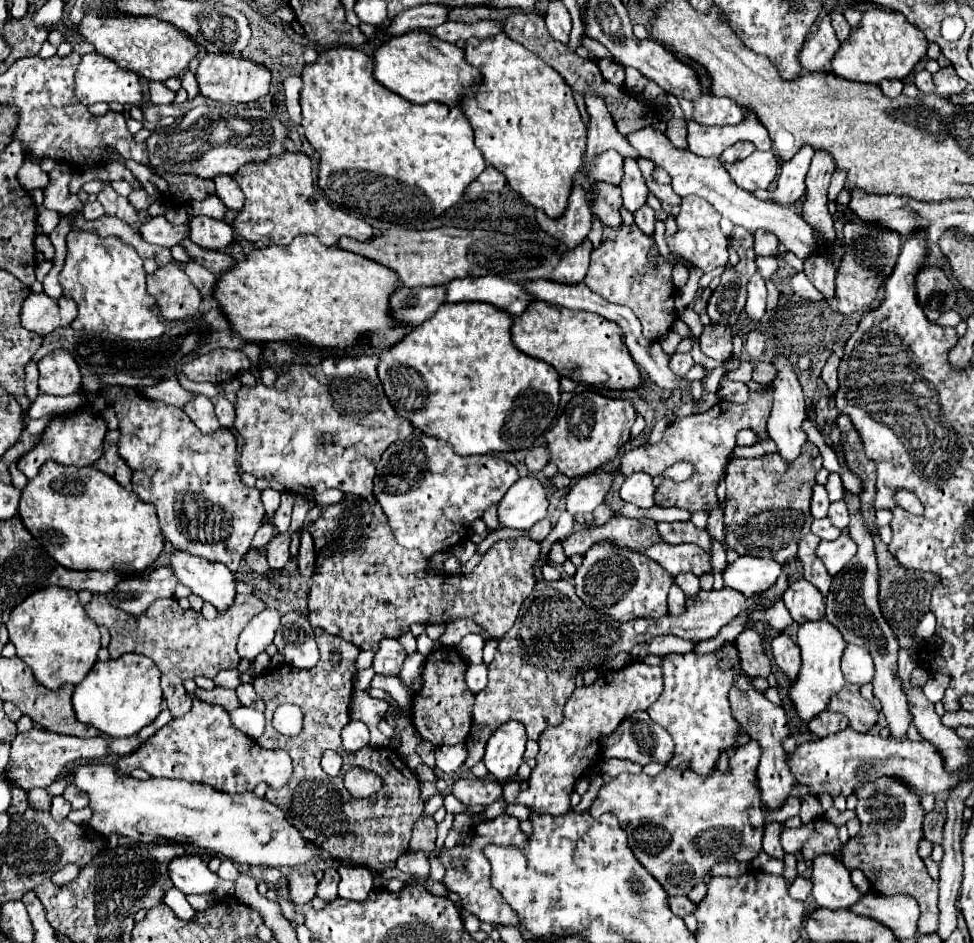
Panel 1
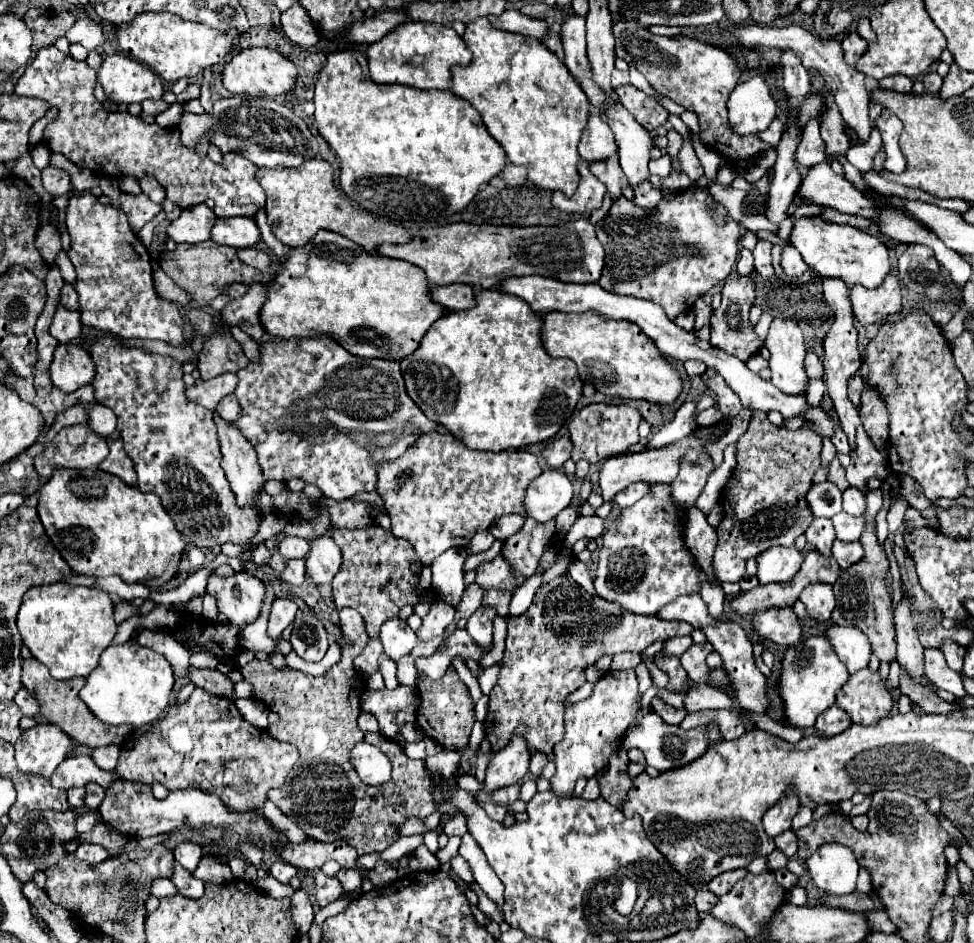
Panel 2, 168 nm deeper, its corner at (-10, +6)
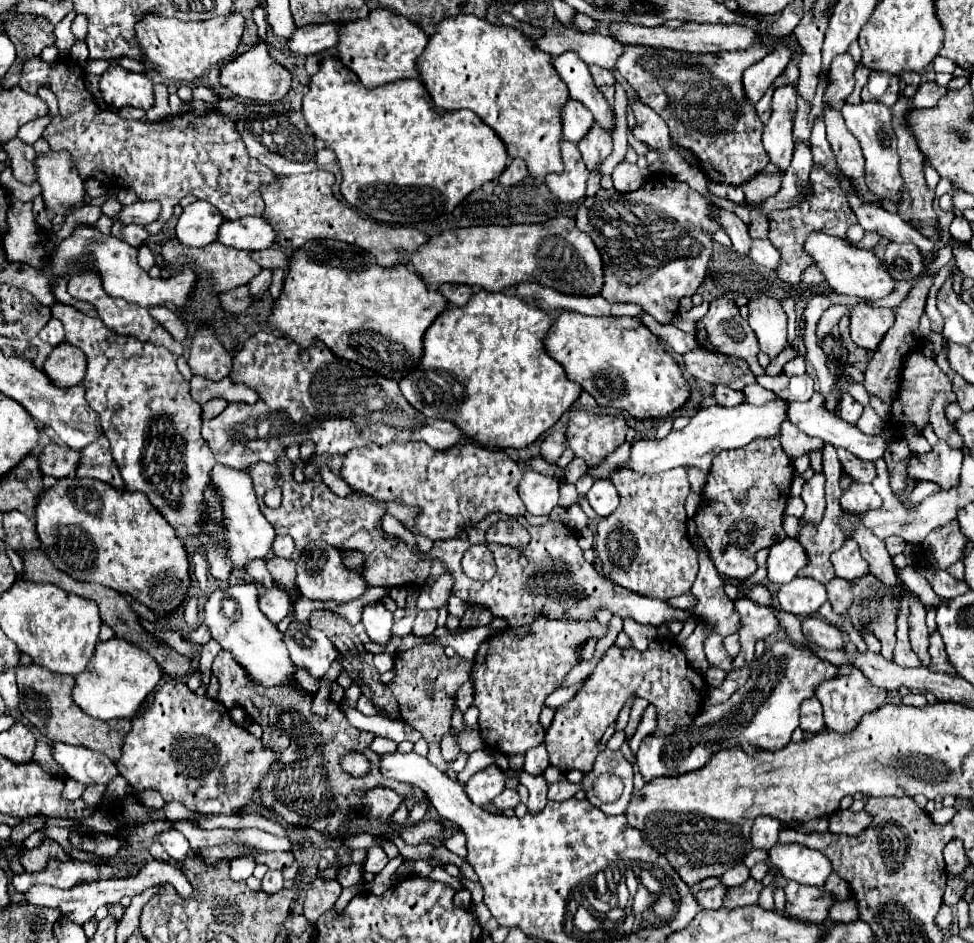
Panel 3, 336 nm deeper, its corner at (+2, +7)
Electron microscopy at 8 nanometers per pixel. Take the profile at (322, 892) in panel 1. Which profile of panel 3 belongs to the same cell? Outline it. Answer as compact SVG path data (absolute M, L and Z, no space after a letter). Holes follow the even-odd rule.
M359 864L343 866L343 870L339 870L337 882L339 882L343 888L349 888L349 886L359 884L359 882L361 882L361 870L359 870Z

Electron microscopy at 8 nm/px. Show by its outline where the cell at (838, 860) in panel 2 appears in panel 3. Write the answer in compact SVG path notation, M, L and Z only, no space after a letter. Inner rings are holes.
M777 844L771 848L771 866L777 868L787 880L799 884L823 886L833 872L829 858L821 850L811 850L801 844Z

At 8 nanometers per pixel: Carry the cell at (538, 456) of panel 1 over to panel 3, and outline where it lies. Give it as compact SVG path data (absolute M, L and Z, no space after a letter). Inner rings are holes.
M551 432L543 444L541 444L541 456L547 458L547 462L555 462L565 450L565 434Z

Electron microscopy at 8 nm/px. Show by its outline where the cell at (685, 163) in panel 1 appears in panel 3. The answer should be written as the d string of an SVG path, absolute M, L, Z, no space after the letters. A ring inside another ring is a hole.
M815 232L815 234L809 234L809 238L805 242L805 250L807 250L807 254L811 254L813 264L825 276L825 282L837 294L857 296L863 300L879 300L879 298L891 294L895 288L895 280L889 276L883 262L871 250L853 246L847 238L831 238L829 234Z

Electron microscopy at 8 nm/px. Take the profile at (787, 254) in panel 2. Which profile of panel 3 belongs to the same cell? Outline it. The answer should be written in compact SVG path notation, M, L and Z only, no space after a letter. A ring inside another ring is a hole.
M755 240L751 246L751 258L757 264L775 270L779 266L781 256L779 256L779 250L775 250L775 246L771 246L769 240Z

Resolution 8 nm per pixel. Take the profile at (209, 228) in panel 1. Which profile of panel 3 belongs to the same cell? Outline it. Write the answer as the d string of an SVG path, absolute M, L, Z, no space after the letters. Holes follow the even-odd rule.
M239 218L225 220L219 226L217 242L225 246L233 246L237 250L265 250L275 242L273 228L265 222L265 218Z

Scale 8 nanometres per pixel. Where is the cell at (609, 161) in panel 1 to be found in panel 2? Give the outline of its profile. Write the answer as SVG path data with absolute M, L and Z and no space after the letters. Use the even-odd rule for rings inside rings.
M591 113L587 127L579 141L579 155L589 163L595 159L607 159L607 155L615 155L615 139L611 139L611 129L603 121L601 115Z

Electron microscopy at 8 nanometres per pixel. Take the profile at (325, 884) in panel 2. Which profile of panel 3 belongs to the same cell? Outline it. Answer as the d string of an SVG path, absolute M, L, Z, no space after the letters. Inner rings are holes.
M319 874L315 876L315 880L311 882L307 896L305 896L305 906L303 906L303 914L305 918L315 924L319 920L321 914L325 914L327 910L333 908L335 900L341 894L341 886L337 880L327 882L327 878L319 878Z

